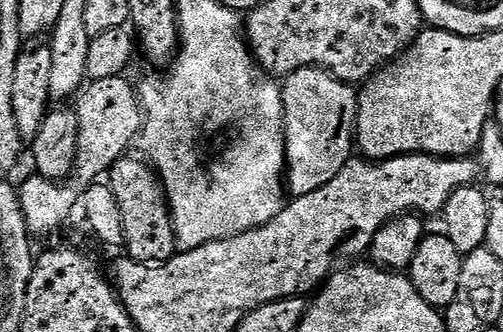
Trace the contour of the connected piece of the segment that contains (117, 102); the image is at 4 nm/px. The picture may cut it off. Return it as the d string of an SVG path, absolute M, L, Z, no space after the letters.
M126 77L110 78L91 82L78 95L77 113L79 116L79 143L75 173L62 184L49 178L32 176L18 187L19 203L25 216L25 224L32 235L51 234L65 225L71 218L75 206L80 205L83 193L90 186L96 185L99 178L108 173L111 167L128 153L131 141L143 133L145 115L139 95L127 83Z

